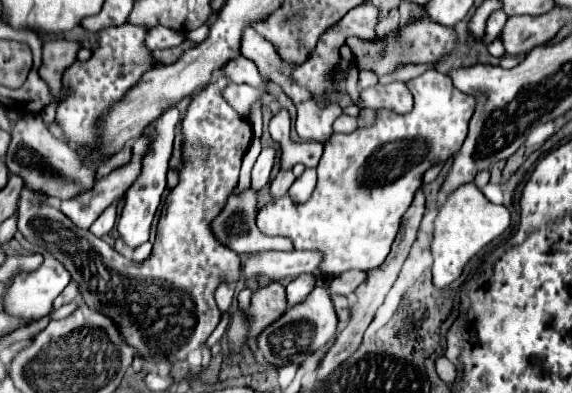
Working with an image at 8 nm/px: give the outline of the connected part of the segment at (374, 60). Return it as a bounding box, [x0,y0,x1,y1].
[349,17,455,77]

